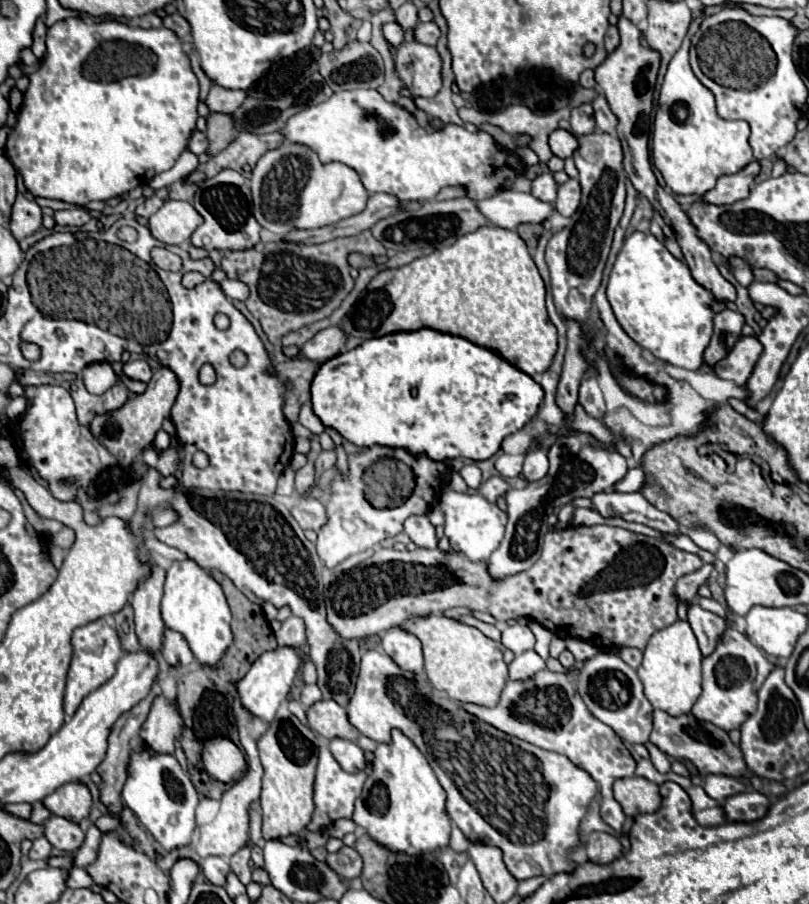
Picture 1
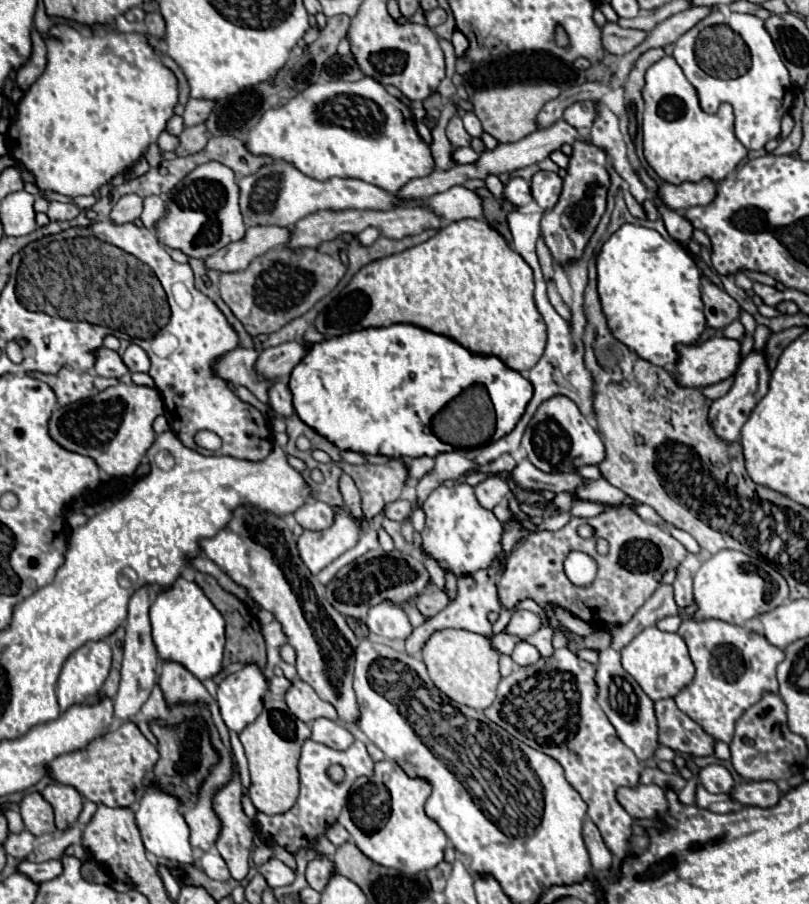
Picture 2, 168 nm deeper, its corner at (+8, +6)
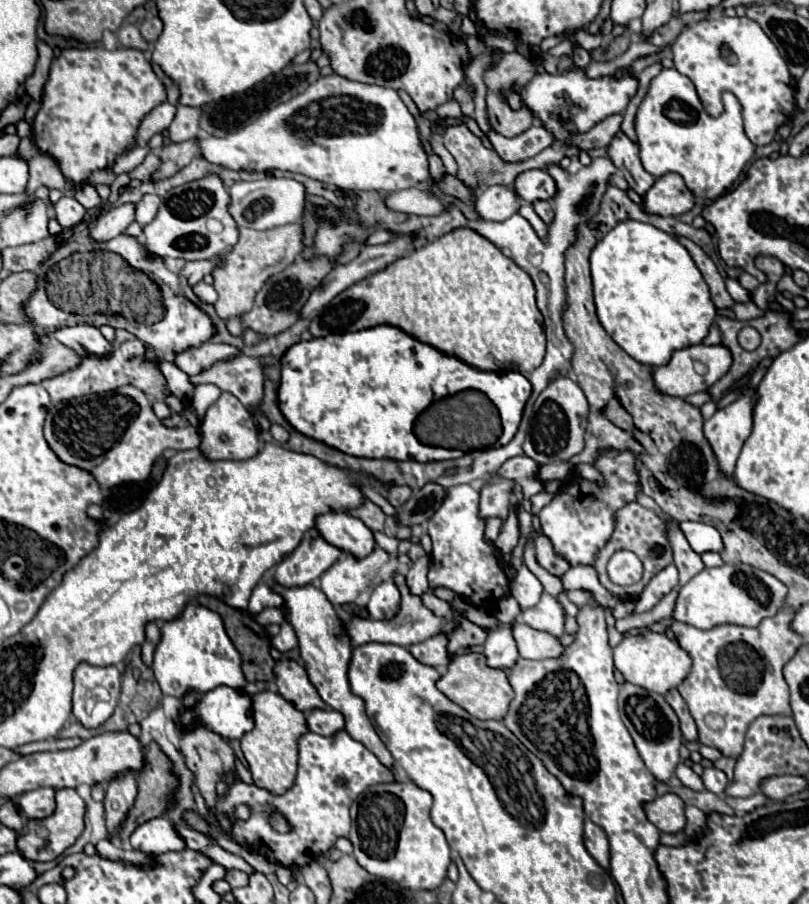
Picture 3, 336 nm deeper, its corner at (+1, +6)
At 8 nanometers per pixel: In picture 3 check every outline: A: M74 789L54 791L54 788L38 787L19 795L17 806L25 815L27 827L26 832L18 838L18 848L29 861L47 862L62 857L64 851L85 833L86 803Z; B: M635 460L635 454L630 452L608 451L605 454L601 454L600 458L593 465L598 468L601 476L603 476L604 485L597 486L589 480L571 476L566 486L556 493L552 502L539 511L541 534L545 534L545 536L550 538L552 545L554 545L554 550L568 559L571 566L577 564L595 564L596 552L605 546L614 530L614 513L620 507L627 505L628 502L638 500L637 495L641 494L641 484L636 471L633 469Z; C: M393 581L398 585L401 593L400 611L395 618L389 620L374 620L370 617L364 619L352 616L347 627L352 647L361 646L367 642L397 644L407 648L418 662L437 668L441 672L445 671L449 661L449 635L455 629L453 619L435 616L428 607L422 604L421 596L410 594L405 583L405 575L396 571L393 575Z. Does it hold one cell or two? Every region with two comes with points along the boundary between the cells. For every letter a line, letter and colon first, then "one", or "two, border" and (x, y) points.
A: two, border (55, 791), (54, 811), (45, 818), (29, 819), (26, 821)
B: one
C: two, border (448, 635), (444, 630), (440, 630), (426, 639), (412, 643), (407, 649)

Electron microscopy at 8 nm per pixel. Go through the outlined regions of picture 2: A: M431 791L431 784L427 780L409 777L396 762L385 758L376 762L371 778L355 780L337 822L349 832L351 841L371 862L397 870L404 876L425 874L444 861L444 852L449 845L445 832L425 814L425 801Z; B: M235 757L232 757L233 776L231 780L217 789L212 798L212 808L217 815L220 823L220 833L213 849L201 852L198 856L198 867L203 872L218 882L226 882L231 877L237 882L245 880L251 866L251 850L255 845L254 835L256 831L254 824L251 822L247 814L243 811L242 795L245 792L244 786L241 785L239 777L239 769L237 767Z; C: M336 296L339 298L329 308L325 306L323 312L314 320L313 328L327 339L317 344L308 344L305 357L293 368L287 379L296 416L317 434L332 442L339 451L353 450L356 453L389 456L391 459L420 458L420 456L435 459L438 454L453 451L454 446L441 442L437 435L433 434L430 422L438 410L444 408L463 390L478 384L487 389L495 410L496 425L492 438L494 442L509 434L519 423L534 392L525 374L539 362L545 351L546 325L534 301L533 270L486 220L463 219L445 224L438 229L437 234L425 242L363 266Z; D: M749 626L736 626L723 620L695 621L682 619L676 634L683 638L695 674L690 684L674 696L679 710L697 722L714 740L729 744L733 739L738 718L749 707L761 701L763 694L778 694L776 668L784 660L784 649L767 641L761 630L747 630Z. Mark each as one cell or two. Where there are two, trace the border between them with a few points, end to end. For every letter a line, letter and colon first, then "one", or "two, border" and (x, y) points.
A: one
B: two, border (212, 849), (225, 862), (231, 876)
C: two, border (327, 339), (365, 327), (412, 323), (446, 335), (477, 355), (494, 355), (524, 374)
D: one

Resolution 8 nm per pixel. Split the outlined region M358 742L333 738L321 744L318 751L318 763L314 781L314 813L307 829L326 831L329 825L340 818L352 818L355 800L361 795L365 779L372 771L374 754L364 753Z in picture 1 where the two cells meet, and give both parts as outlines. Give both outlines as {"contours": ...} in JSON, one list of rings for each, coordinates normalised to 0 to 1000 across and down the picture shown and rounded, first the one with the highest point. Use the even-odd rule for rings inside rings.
{"contours":[[[[412,816],[412,819],[403,821],[407,831],[417,841],[417,844],[430,856],[441,855],[447,851],[452,851],[451,833],[443,821],[435,819],[426,819],[424,816]]],[[[404,822],[397,823],[393,831],[393,844],[391,850],[391,860],[388,864],[388,899],[379,917],[383,919],[399,918],[403,919],[407,913],[412,912],[420,905],[435,905],[439,885],[446,879],[451,862],[460,853],[460,840],[462,834],[451,833],[452,851],[447,851],[441,855],[430,856],[426,854],[414,841],[414,837],[407,831]]]]}

